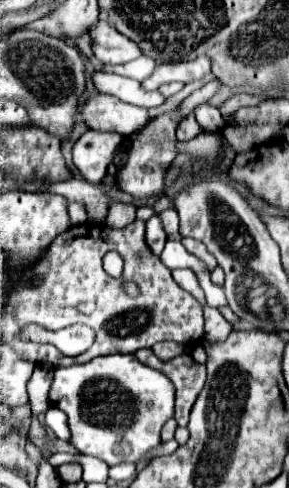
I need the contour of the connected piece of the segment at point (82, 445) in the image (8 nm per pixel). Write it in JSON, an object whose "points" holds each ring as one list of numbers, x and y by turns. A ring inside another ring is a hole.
{"points":[[124,353,100,355,84,365,58,367,54,371,48,399,52,405,60,407,68,415,68,425,72,431,70,443,78,449,78,453,98,457,108,465,118,465,126,461,140,463,142,459,146,459,144,455,160,443,160,429,174,415,174,391,172,383,166,381,166,375,140,363,136,355]]}

